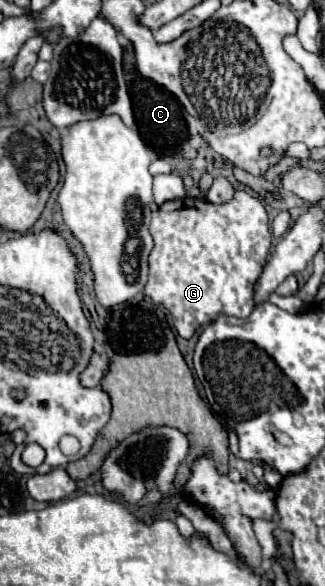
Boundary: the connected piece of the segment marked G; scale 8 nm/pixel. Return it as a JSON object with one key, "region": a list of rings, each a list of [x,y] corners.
{"region":[[[237,191],[233,199],[225,205],[213,205],[195,197],[167,201],[153,213],[149,229],[155,247],[149,255],[149,279],[145,285],[145,295],[149,295],[153,303],[169,309],[175,329],[183,339],[191,339],[201,327],[209,325],[219,315],[231,315],[241,319],[249,317],[255,307],[253,289],[263,273],[263,265],[267,263],[271,247],[267,211],[257,197],[245,191]]]}

